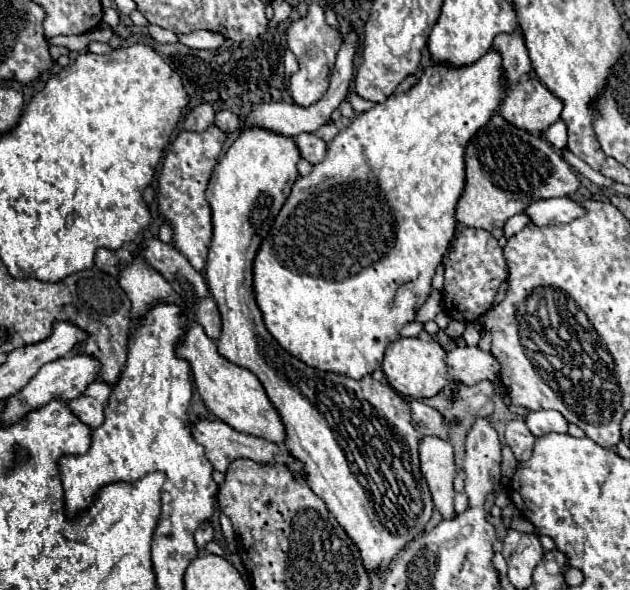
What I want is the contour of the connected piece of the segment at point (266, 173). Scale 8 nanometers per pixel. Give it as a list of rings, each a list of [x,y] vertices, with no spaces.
[[[245,128],[237,140],[231,144],[231,148],[225,152],[225,156],[219,160],[219,164],[215,166],[213,170],[213,176],[209,180],[209,186],[207,186],[207,202],[211,206],[211,214],[213,214],[213,238],[211,238],[211,246],[209,246],[209,258],[207,258],[207,266],[205,266],[205,278],[207,278],[207,286],[209,286],[209,292],[211,296],[215,298],[217,306],[219,306],[219,312],[221,312],[221,336],[217,340],[217,348],[219,348],[219,354],[223,358],[227,358],[229,362],[241,366],[241,368],[247,368],[251,370],[259,382],[263,384],[269,400],[273,402],[273,406],[277,408],[283,424],[285,424],[285,430],[287,430],[287,442],[285,446],[289,448],[289,452],[301,460],[305,464],[305,476],[307,476],[307,484],[309,488],[325,500],[329,512],[339,520],[341,528],[351,536],[351,540],[355,540],[361,556],[363,556],[363,562],[365,562],[365,568],[371,572],[371,570],[377,570],[377,568],[387,568],[393,558],[405,548],[405,544],[409,544],[413,538],[417,538],[423,530],[425,530],[425,524],[429,522],[431,518],[431,512],[433,512],[433,500],[431,500],[431,492],[427,488],[427,482],[425,478],[421,476],[421,470],[419,470],[419,454],[417,454],[417,444],[419,440],[423,438],[413,426],[411,426],[411,416],[407,412],[407,402],[397,396],[397,392],[387,386],[387,384],[381,384],[381,382],[375,382],[371,376],[363,378],[363,380],[351,380],[347,376],[341,376],[341,374],[333,374],[333,372],[319,372],[315,368],[309,368],[307,364],[303,364],[301,360],[297,360],[295,356],[287,354],[283,348],[279,348],[277,340],[267,332],[265,324],[263,324],[263,316],[261,316],[261,310],[257,306],[257,300],[255,300],[255,290],[253,290],[253,262],[255,262],[255,256],[259,252],[259,246],[261,242],[265,240],[265,236],[269,234],[269,228],[275,220],[275,216],[279,214],[281,206],[285,204],[289,192],[291,192],[291,186],[293,182],[297,180],[297,162],[301,160],[299,156],[299,150],[297,150],[297,144],[293,138],[287,138],[287,136],[279,136],[279,134],[273,134],[273,132],[267,132],[263,128]]]

